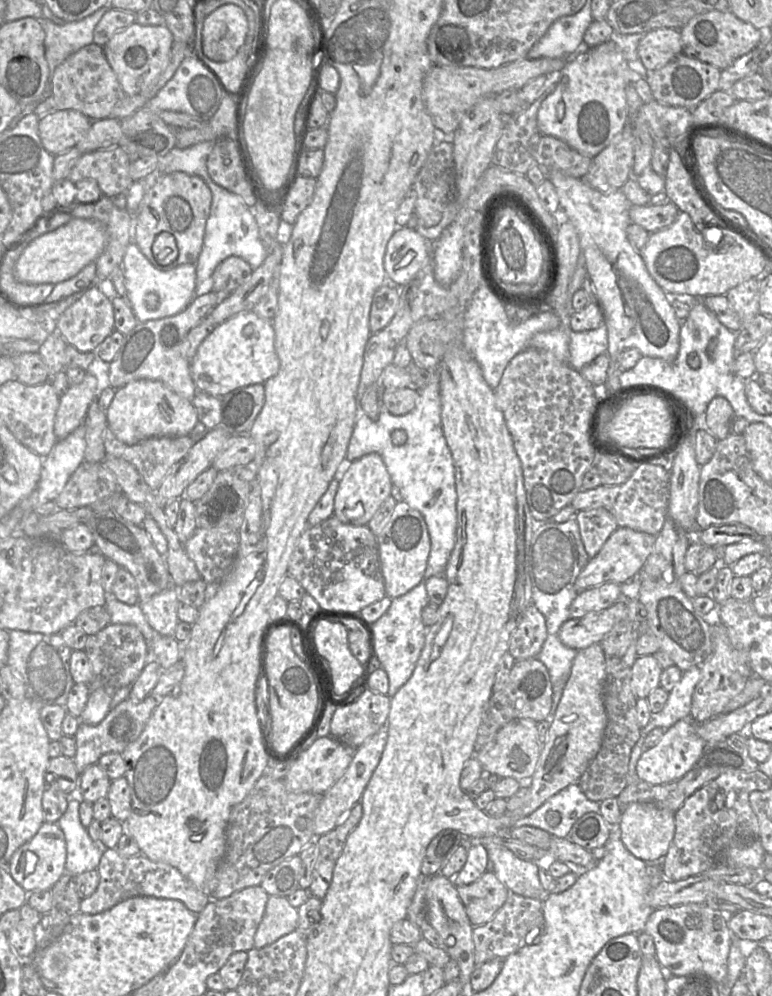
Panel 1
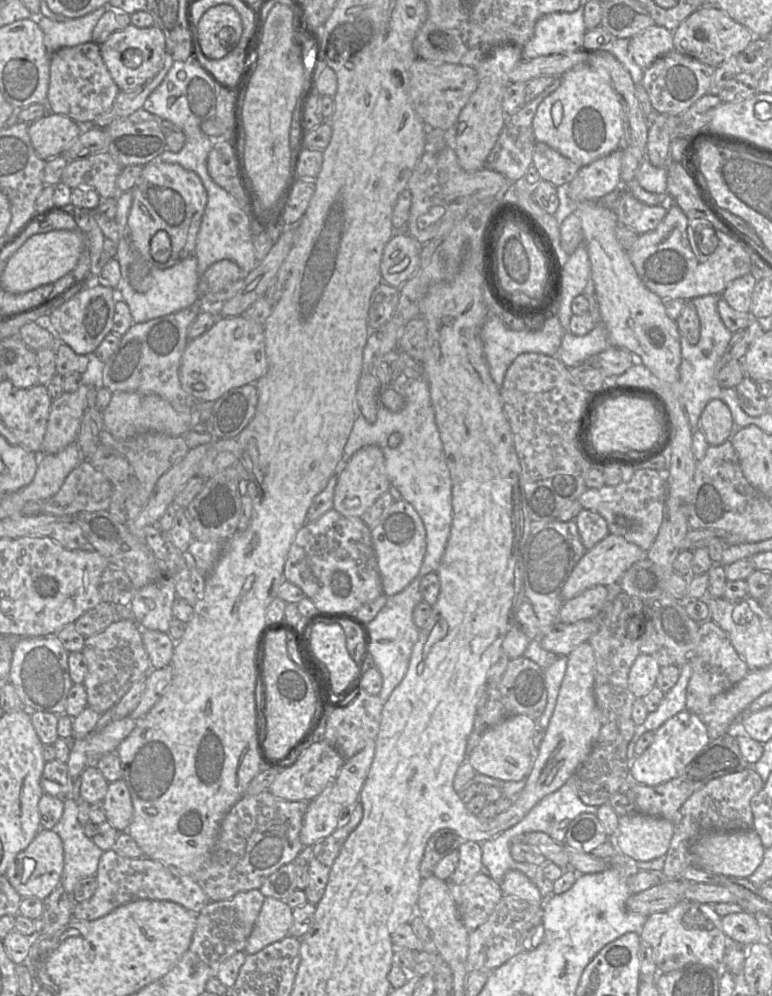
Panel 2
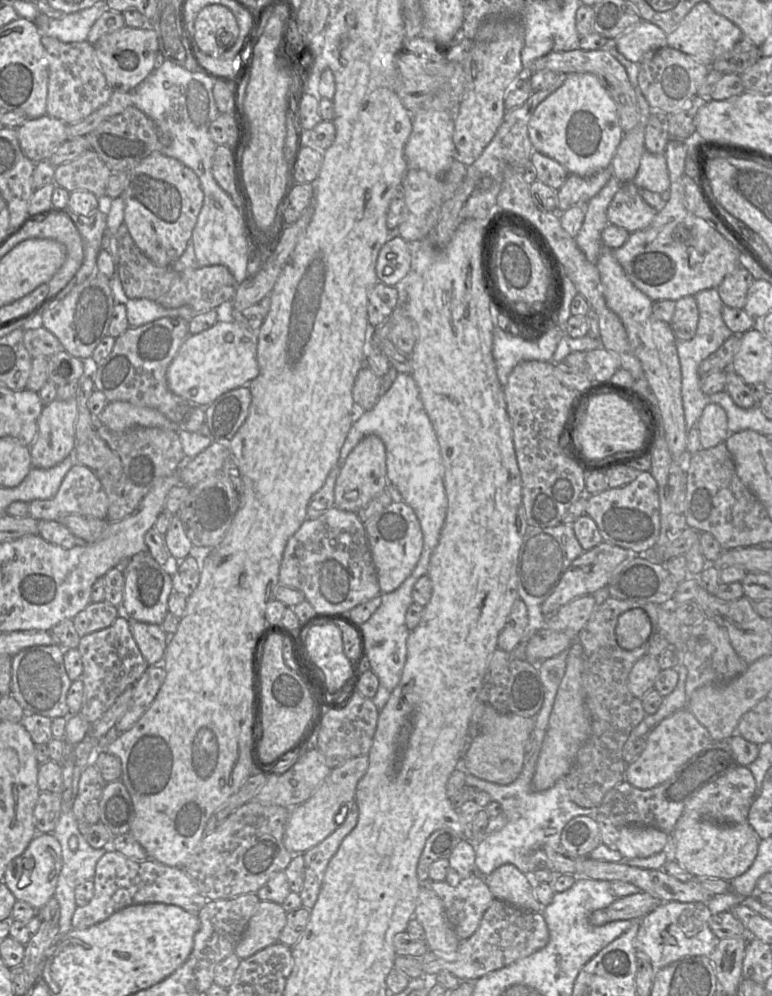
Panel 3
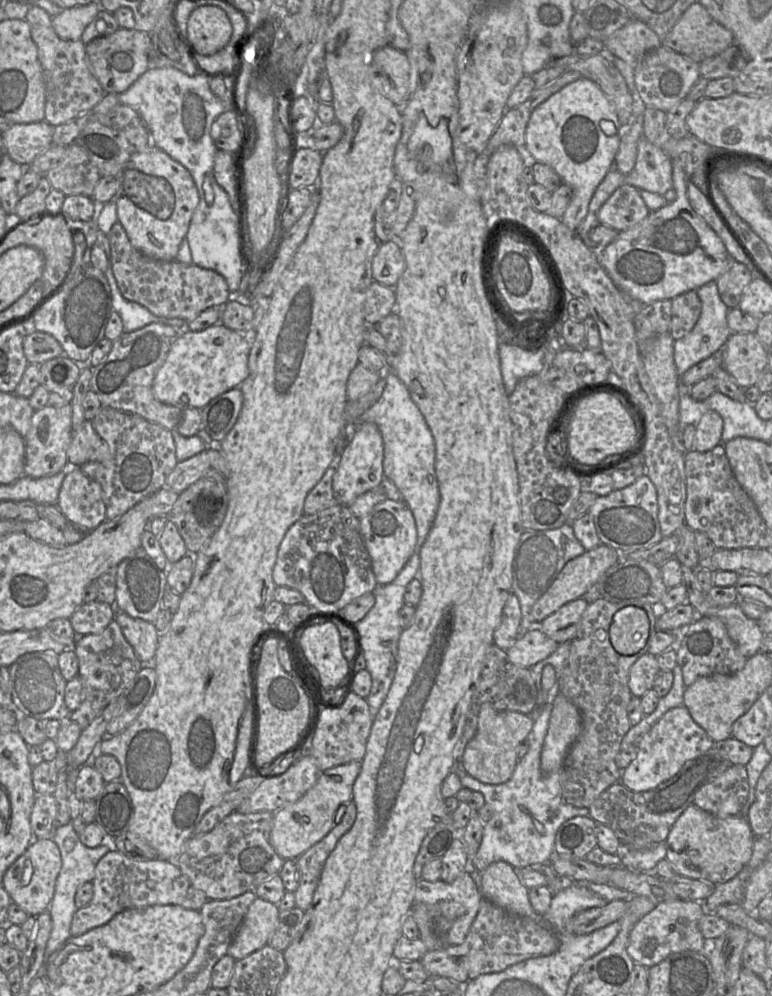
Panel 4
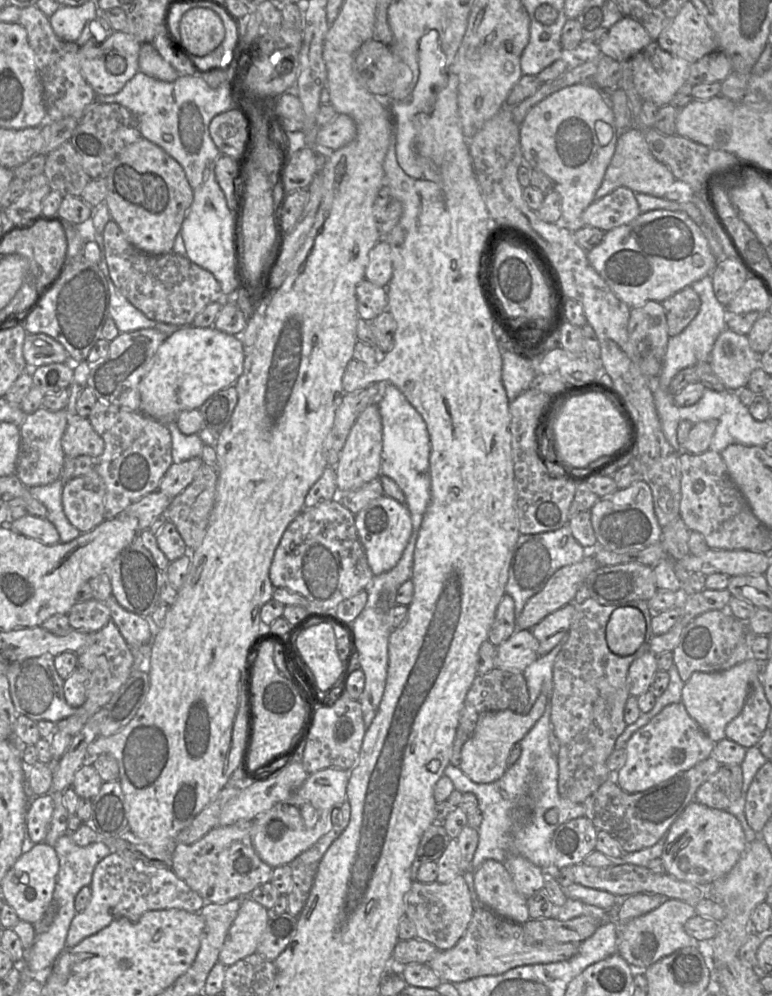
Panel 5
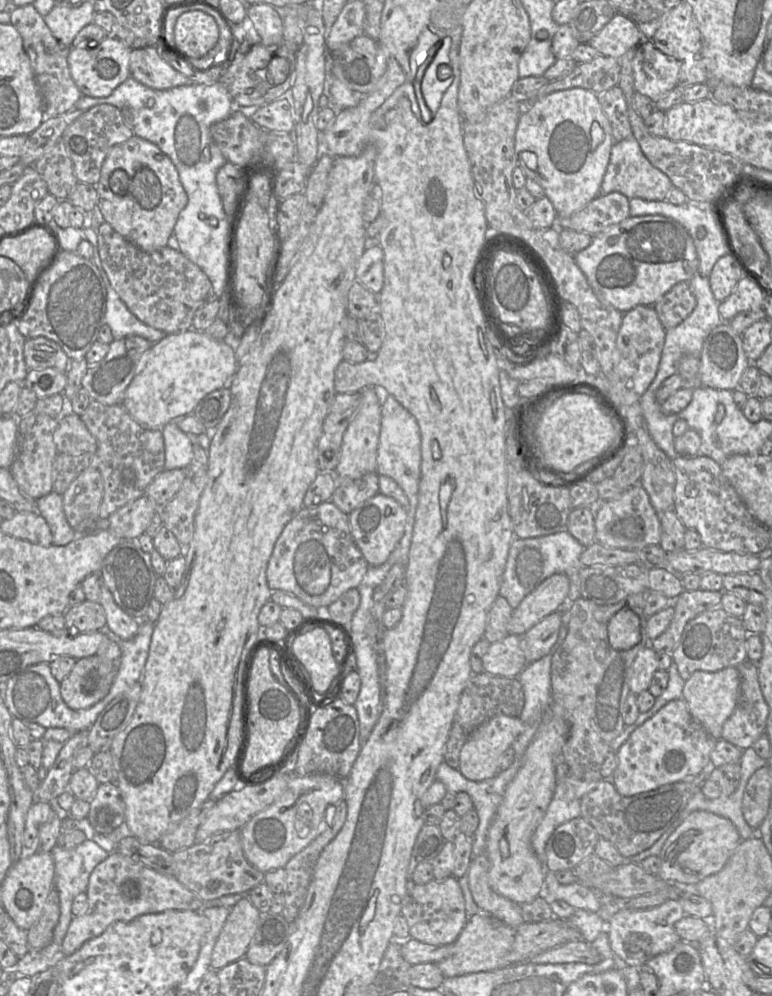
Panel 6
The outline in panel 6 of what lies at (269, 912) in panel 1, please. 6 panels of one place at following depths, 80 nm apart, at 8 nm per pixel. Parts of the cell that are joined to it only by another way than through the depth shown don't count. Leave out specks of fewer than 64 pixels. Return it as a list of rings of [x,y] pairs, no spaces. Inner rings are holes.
[[[248,898],[241,899],[231,908],[212,951],[212,970],[219,970],[245,957],[259,917],[259,910]]]

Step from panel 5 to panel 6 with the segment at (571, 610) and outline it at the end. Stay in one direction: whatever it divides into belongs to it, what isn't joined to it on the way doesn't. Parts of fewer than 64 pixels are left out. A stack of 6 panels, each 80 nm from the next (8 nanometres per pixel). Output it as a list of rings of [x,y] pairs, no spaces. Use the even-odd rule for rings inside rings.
[[[556,611],[521,636],[521,647],[527,664],[546,656],[556,643],[562,625],[562,611]]]

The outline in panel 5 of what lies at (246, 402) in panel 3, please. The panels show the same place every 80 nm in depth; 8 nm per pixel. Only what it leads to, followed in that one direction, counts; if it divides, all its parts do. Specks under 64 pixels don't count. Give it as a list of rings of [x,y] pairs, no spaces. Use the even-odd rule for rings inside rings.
[[[235,385],[217,391],[211,395],[199,408],[202,417],[202,428],[207,428],[213,437],[228,423],[238,401]]]

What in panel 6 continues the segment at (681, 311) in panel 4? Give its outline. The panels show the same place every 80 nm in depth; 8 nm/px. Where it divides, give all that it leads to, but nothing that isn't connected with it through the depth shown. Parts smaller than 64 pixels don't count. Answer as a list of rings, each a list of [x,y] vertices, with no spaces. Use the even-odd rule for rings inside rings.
[[[688,281],[674,285],[655,305],[654,309],[665,330],[682,323],[695,309],[697,301]]]

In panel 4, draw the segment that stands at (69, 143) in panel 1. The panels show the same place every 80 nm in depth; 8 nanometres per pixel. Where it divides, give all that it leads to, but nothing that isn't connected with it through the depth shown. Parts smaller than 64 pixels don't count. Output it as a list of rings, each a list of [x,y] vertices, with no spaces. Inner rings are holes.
[[[43,120],[35,123],[12,124],[1,135],[10,158],[22,166],[29,166],[37,156],[53,145],[53,131],[54,127]]]

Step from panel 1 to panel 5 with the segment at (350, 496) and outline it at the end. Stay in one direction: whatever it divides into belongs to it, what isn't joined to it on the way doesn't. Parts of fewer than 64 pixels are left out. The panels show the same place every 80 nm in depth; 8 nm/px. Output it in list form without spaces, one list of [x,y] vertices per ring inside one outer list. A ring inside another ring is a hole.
[[[376,403],[368,405],[358,416],[340,452],[336,473],[338,492],[356,490],[381,475],[382,422]]]

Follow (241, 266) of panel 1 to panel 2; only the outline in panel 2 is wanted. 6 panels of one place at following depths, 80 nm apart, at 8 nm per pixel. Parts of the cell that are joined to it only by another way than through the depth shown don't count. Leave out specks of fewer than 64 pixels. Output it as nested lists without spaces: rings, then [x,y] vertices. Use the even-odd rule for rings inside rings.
[[[228,259],[209,266],[199,276],[197,285],[201,311],[211,311],[219,316],[222,303],[236,294],[246,275],[234,261]]]

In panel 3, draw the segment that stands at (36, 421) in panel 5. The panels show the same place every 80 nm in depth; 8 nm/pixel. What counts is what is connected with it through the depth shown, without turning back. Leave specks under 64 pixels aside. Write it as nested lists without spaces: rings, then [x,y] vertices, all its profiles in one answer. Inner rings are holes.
[[[76,398],[54,400],[43,407],[35,440],[29,446],[32,467],[50,468],[69,455],[76,445]]]

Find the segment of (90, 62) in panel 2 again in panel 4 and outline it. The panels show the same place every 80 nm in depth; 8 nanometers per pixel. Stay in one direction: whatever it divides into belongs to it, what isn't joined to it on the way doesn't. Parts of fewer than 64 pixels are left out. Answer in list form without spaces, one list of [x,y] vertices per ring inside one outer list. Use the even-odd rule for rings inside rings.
[[[36,5],[29,7],[25,20],[30,25],[31,37],[37,46],[38,59],[43,71],[46,89],[45,121],[55,127],[78,117],[96,106],[107,93],[89,68],[86,45],[81,40],[65,41],[60,39],[53,28],[52,17]]]

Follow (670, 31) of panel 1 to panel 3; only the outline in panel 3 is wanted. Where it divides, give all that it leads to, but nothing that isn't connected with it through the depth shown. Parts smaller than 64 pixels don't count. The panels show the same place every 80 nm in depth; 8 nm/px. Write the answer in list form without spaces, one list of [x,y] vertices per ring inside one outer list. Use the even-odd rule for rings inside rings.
[[[640,21],[613,44],[626,59],[639,64],[652,52],[667,46],[667,34],[651,22]]]

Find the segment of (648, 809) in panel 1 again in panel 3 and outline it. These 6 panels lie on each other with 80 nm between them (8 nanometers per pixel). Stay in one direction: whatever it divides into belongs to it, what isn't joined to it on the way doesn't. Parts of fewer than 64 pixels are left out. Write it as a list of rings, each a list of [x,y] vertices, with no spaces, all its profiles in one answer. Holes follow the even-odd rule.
[[[624,826],[619,828],[614,847],[625,859],[646,858],[664,850],[669,837],[653,827]]]

